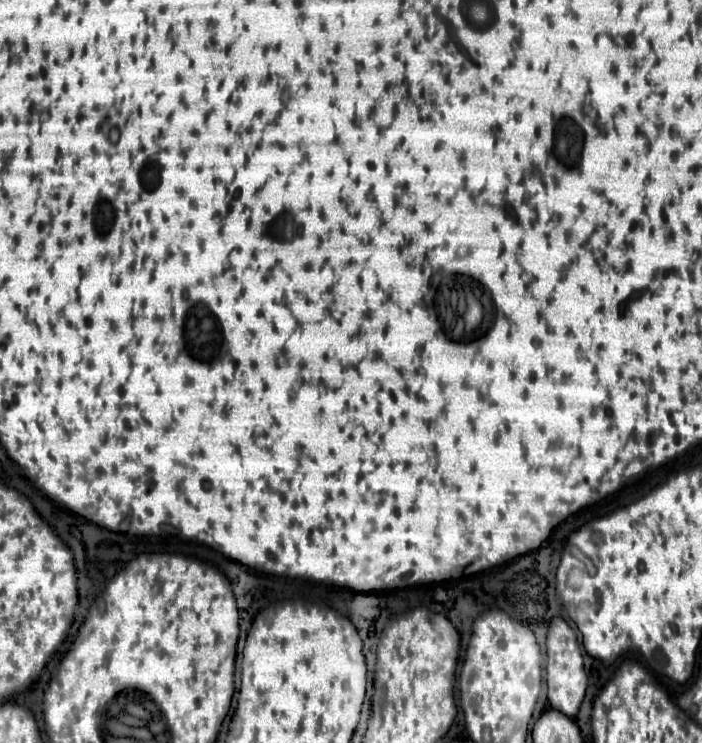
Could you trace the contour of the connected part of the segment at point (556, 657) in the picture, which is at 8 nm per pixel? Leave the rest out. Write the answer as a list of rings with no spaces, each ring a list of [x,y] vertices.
[[[553,619],[547,635],[547,689],[549,689],[549,705],[563,715],[575,719],[581,707],[581,701],[587,691],[587,673],[583,662],[583,655],[577,643],[575,631],[561,619]]]

